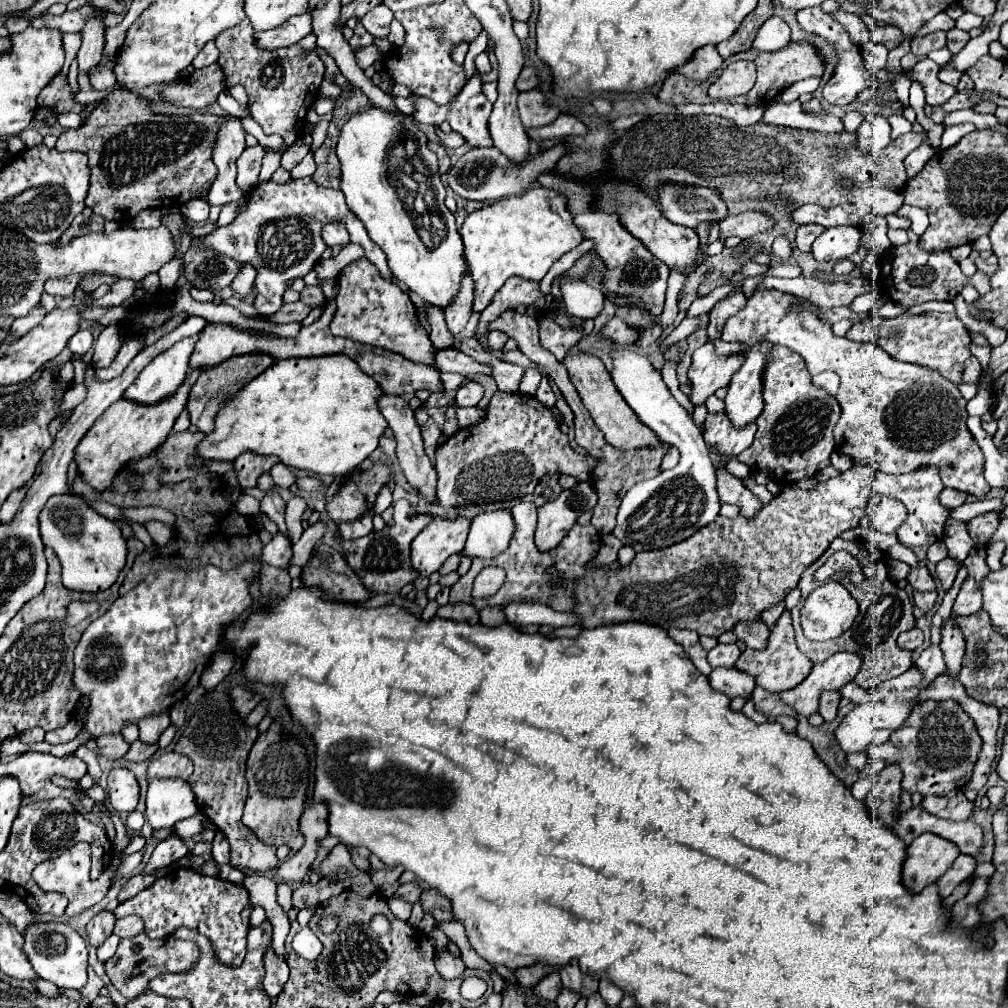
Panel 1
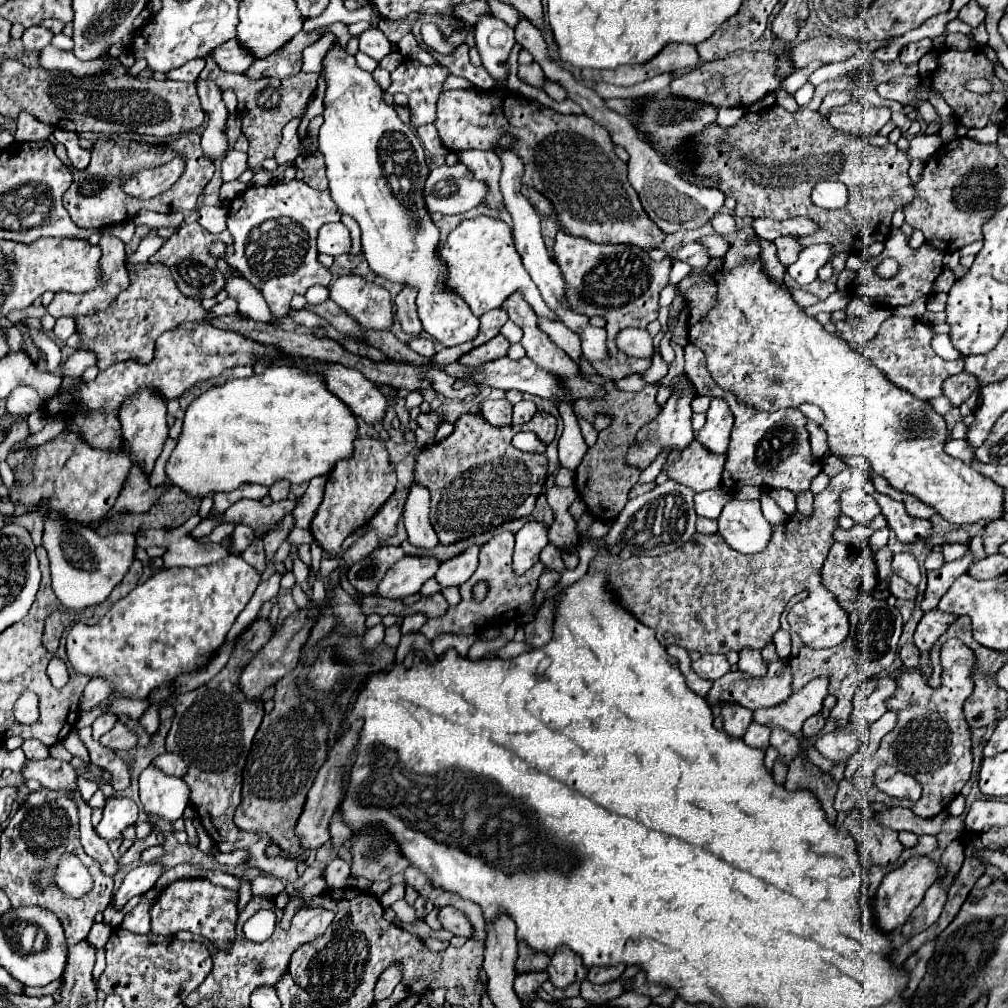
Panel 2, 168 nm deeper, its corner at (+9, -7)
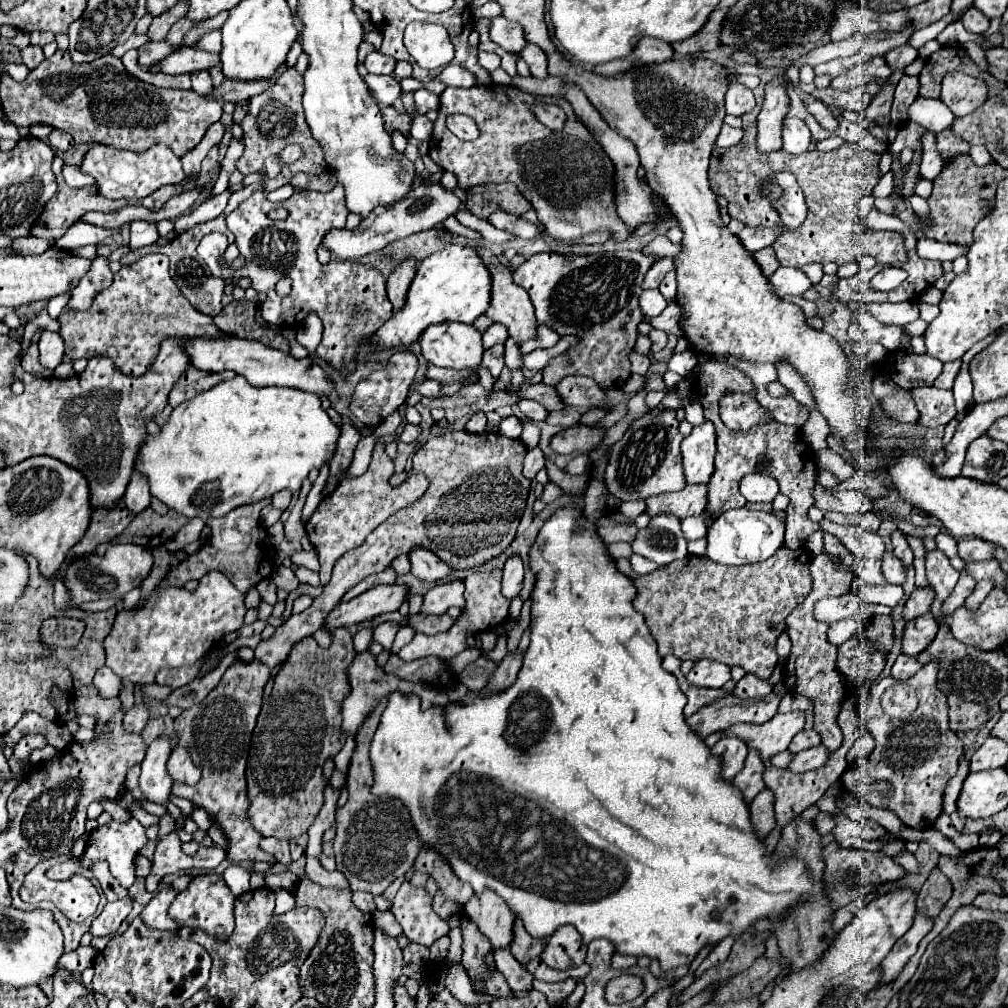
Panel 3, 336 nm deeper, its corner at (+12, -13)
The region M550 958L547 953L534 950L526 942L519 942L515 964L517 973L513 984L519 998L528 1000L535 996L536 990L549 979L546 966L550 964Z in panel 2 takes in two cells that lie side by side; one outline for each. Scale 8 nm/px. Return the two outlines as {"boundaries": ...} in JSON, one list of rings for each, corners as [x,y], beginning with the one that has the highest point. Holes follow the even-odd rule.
{"boundaries":[[[[519,942],[515,970],[518,973],[544,971],[546,966],[550,964],[550,958],[551,956],[547,953],[534,950],[526,942]]],[[[533,971],[531,973],[516,973],[514,979],[514,992],[522,1000],[528,1000],[531,996],[535,996],[536,990],[540,988],[545,981],[549,979],[548,972]]]]}

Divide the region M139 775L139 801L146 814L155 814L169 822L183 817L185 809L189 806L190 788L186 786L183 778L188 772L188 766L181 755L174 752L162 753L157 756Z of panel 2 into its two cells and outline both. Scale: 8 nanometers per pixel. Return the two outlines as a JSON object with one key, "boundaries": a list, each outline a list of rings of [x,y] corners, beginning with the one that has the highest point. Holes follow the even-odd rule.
{"boundaries":[[[[174,752],[162,753],[162,755],[157,756],[151,763],[159,767],[167,775],[173,777],[184,778],[186,772],[188,772],[185,760],[182,759],[181,755],[177,755]]],[[[154,764],[139,775],[139,801],[146,814],[155,814],[169,822],[183,817],[189,806],[190,788],[183,778],[164,773]]]]}

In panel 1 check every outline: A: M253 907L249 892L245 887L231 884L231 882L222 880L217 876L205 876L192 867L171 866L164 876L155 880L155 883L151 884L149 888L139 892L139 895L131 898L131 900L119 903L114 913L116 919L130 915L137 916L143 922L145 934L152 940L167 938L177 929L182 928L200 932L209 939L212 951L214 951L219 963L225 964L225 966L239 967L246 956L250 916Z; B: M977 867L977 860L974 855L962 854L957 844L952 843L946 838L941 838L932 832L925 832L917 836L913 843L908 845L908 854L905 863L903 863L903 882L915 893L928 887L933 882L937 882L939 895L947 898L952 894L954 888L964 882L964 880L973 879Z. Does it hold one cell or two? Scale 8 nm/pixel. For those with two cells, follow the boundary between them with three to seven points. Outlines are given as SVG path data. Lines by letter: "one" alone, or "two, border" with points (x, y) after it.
A: one
B: two, border (961, 852), (949, 867), (936, 881)

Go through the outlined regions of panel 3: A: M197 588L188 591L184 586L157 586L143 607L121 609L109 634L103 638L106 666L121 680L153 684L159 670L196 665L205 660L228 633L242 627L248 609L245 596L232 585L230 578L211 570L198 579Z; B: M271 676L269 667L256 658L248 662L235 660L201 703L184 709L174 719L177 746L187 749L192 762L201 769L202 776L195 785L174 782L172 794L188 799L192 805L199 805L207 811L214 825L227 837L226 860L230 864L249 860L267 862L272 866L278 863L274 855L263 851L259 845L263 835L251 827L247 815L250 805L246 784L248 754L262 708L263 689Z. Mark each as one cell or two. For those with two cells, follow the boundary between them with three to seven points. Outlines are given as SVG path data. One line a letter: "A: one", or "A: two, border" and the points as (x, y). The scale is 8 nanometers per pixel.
A: one
B: one

